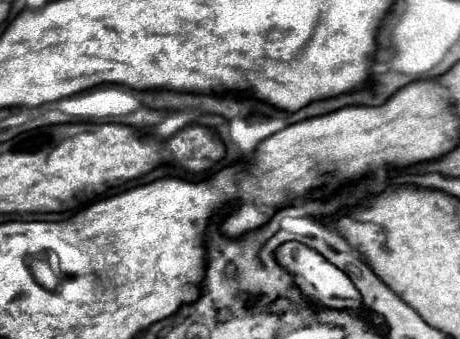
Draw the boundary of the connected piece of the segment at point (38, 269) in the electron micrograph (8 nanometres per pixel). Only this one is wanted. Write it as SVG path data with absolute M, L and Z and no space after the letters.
M37 256L37 258L33 258L31 264L29 264L29 268L31 268L31 274L33 274L33 278L37 280L37 284L41 284L41 286L47 288L47 290L55 290L55 286L57 286L57 278L53 278L49 260L47 260L45 256Z

